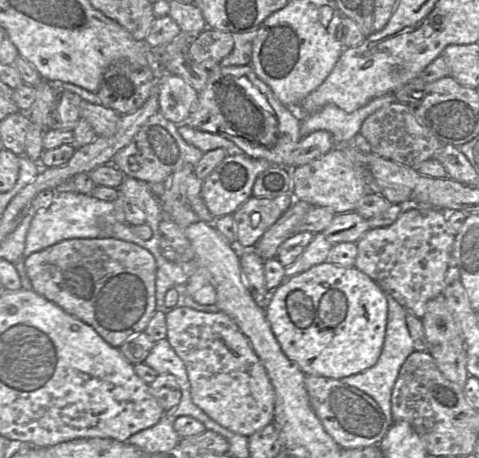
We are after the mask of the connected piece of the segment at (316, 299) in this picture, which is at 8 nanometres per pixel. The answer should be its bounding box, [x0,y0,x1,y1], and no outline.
[265,262,388,380]

